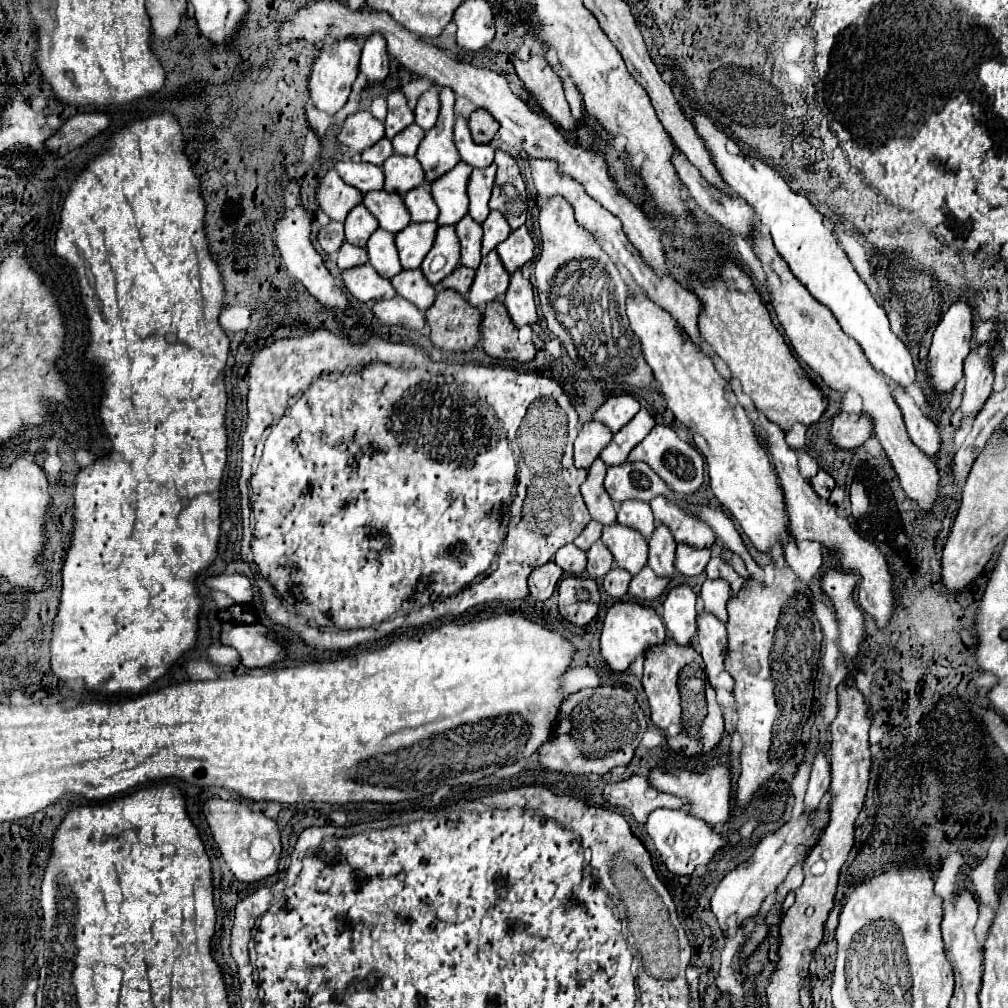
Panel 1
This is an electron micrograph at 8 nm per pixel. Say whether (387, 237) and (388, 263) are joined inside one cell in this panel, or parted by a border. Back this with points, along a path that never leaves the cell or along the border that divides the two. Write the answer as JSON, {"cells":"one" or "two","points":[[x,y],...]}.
{"cells":"one","points":[[388,250]]}

